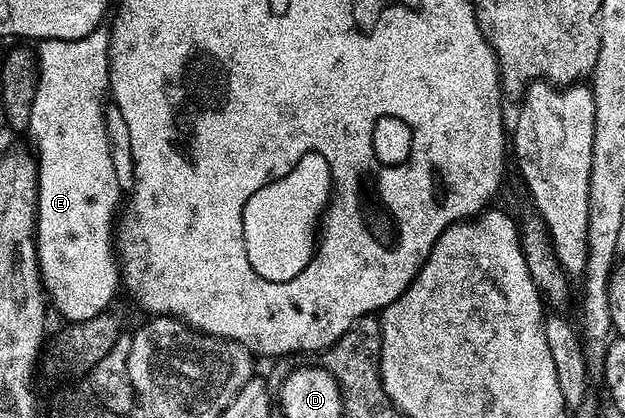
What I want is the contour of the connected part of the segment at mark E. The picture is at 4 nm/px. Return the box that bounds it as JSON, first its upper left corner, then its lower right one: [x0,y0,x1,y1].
[28,27,122,323]

